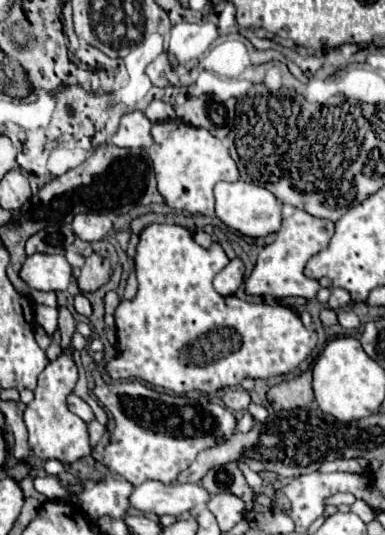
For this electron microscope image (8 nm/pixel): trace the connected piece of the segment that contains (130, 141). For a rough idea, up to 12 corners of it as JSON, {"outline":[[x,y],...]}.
{"outline":[[144,113],[124,115],[116,147],[152,147],[152,123]]}

